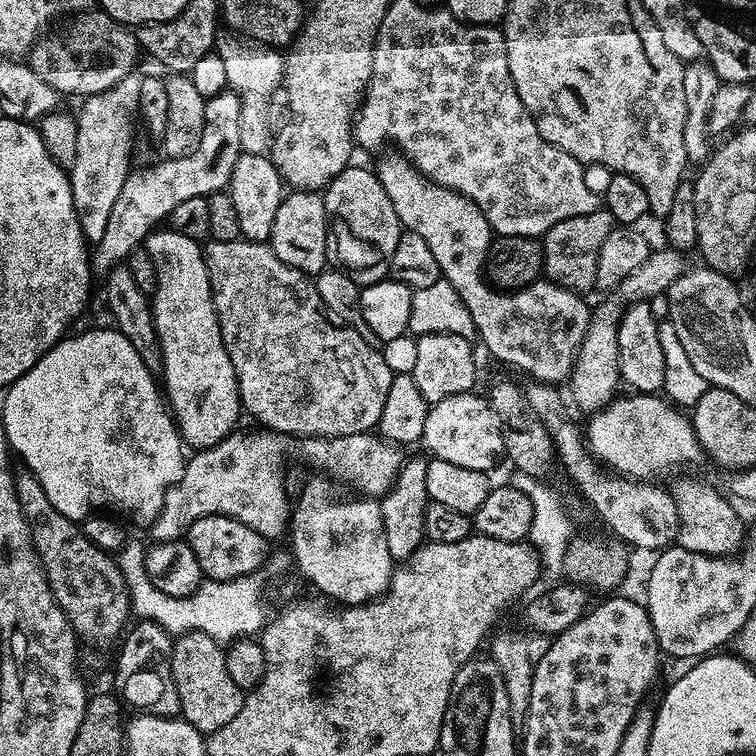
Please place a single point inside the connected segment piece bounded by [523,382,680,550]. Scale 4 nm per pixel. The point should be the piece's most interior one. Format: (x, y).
(636, 512)

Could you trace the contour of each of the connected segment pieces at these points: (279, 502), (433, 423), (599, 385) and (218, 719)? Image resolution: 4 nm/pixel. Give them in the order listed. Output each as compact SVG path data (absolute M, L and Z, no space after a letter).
M241 430L233 431L223 441L212 448L201 448L196 457L189 459L184 465L184 473L176 484L168 487L166 498L162 502L162 510L151 522L152 540L157 544L165 544L171 540L187 537L190 526L198 518L207 516L229 516L246 526L250 526L258 534L266 538L285 535L290 524L290 496L284 493L284 443L285 437L271 430L256 430L247 436Z
M463 392L440 399L429 407L423 430L423 445L435 459L453 462L480 471L491 471L494 462L503 457L500 425L489 401L476 392Z
M608 300L605 304L595 305L592 321L588 324L586 338L582 338L580 353L576 355L576 365L572 367L570 385L572 384L572 400L584 411L584 414L596 412L607 407L621 387L620 367L618 366L618 334L616 326L620 323L622 304L616 300Z
M195 630L177 635L172 645L172 677L178 690L180 716L205 734L230 722L244 705L245 693L230 678L224 655L225 649L217 640Z

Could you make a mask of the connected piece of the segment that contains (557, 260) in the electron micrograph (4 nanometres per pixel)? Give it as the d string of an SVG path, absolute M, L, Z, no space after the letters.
M595 208L590 214L582 214L578 218L566 218L544 233L544 271L543 275L553 284L568 288L572 292L588 294L596 288L598 274L598 250L614 227L612 215L607 208Z

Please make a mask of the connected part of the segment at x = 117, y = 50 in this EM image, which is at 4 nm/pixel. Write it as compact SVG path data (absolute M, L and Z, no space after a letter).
M89 10L77 20L80 21L65 36L57 40L41 39L33 47L30 67L42 82L50 82L50 86L65 97L87 98L110 90L137 71L136 63L142 57L142 49L131 27L110 18L103 10Z

